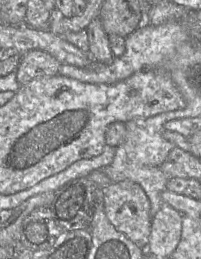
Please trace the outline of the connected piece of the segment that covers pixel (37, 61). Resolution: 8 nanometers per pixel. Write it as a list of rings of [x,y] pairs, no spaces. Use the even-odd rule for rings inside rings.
[[[30,50],[21,55],[16,69],[16,80],[24,85],[37,78],[46,78],[58,74],[61,63],[49,53],[40,50]]]

